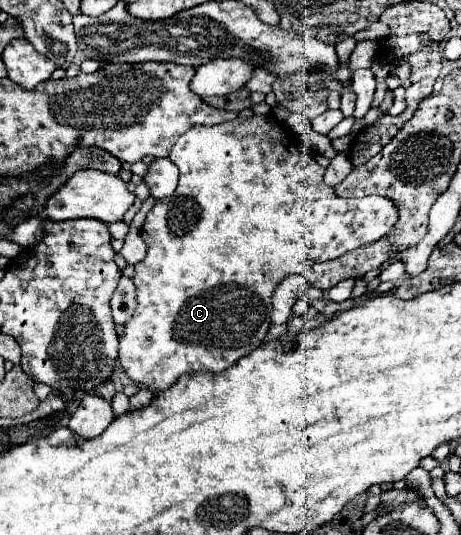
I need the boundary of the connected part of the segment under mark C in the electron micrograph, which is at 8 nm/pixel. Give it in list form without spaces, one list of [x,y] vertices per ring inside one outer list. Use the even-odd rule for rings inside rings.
[[[254,114],[252,118],[238,116],[236,120],[214,124],[214,126],[194,126],[186,134],[182,134],[178,138],[178,142],[172,146],[168,158],[180,168],[178,188],[174,190],[172,196],[156,200],[152,210],[146,214],[140,234],[142,234],[142,240],[146,242],[148,252],[146,252],[146,258],[136,264],[136,276],[132,278],[136,284],[138,306],[136,306],[132,320],[124,326],[124,336],[120,338],[120,356],[118,356],[120,366],[134,382],[150,388],[152,392],[162,392],[162,390],[170,388],[182,374],[188,374],[188,372],[220,374],[220,372],[228,370],[232,364],[236,364],[240,358],[248,356],[252,352],[252,348],[258,348],[270,326],[272,292],[274,292],[276,284],[284,276],[292,274],[292,268],[296,268],[296,256],[292,256],[292,252],[296,252],[296,248],[292,248],[292,224],[296,224],[296,220],[300,220],[298,224],[302,224],[300,228],[296,228],[296,232],[300,234],[300,246],[304,246],[302,264],[306,264],[306,266],[312,266],[314,262],[322,262],[322,260],[334,260],[350,250],[368,246],[368,244],[380,240],[382,236],[386,236],[392,230],[392,226],[396,224],[398,208],[396,208],[394,200],[390,200],[390,198],[384,198],[384,196],[364,196],[364,198],[350,198],[350,200],[338,198],[334,188],[326,186],[322,180],[326,168],[322,168],[309,153],[294,146],[292,134],[286,134],[286,132],[288,132],[286,126],[282,126],[282,122],[278,122],[274,116]]]

